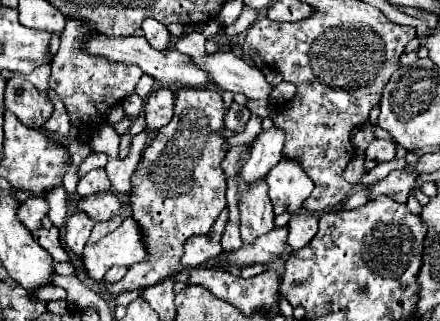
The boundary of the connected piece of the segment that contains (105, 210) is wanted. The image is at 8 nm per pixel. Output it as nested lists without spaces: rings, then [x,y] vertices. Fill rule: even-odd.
[[[98,192],[94,196],[82,198],[78,202],[78,210],[96,222],[106,222],[118,214],[120,202],[118,202],[118,196],[112,192]]]

